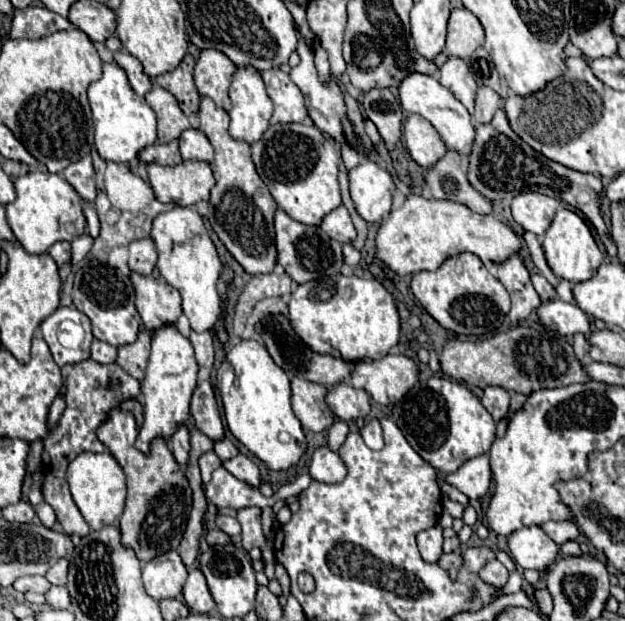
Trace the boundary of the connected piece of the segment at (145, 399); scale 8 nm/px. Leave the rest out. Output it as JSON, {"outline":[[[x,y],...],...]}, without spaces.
{"outline":[[[172,325],[162,327],[154,331],[152,337],[152,353],[146,369],[146,377],[142,381],[142,405],[144,405],[144,423],[140,429],[140,435],[136,439],[136,447],[144,451],[144,455],[150,453],[150,445],[154,439],[170,439],[178,425],[186,425],[190,419],[190,397],[196,387],[196,375],[198,375],[198,363],[194,359],[194,349],[186,337],[180,335],[180,331]]]}

